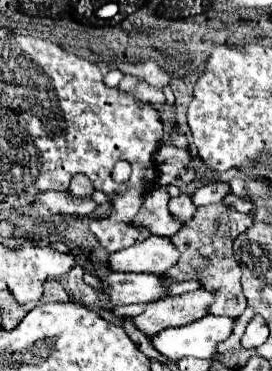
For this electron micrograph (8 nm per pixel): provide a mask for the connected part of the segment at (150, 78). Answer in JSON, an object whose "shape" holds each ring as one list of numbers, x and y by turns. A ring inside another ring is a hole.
{"shape":[[147,61,147,63,137,63,137,65,125,65,125,63,117,63,117,67,123,71,123,73,129,73,129,75,135,75,143,81,147,81,149,85,157,87,157,89,163,89,169,85,169,73,155,61]]}

